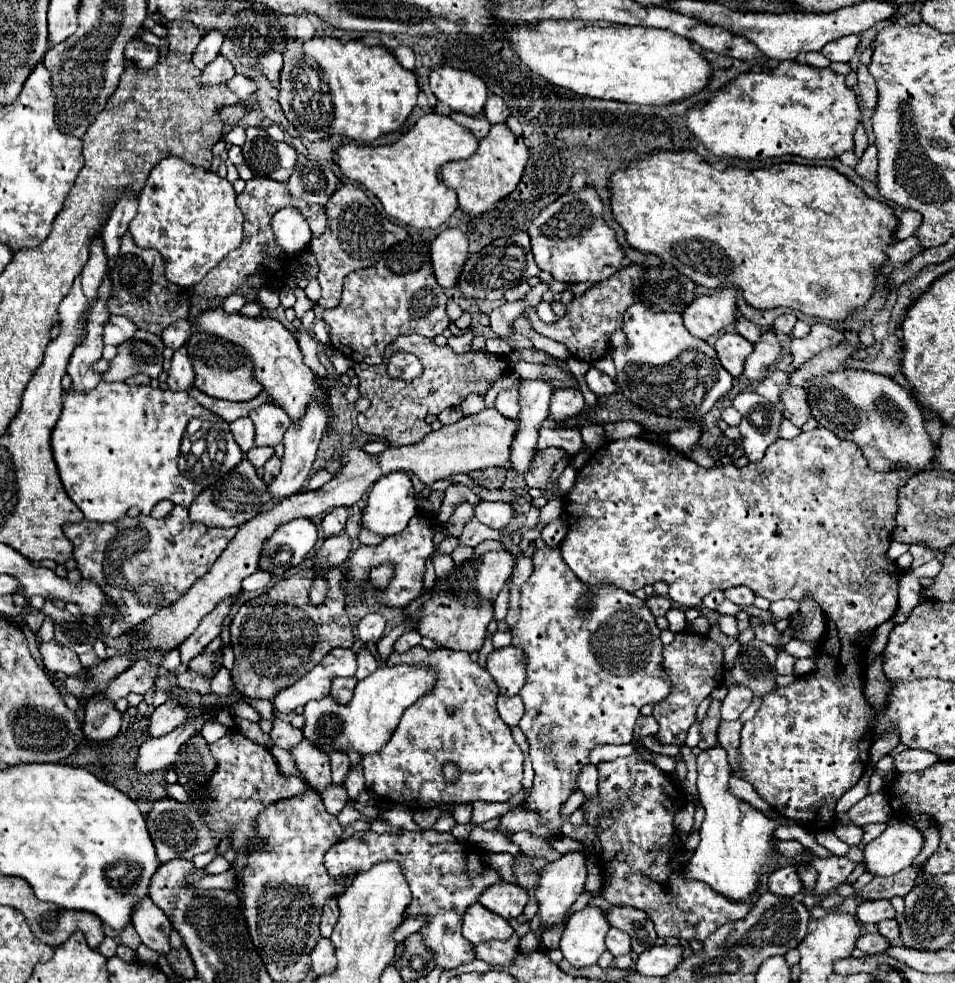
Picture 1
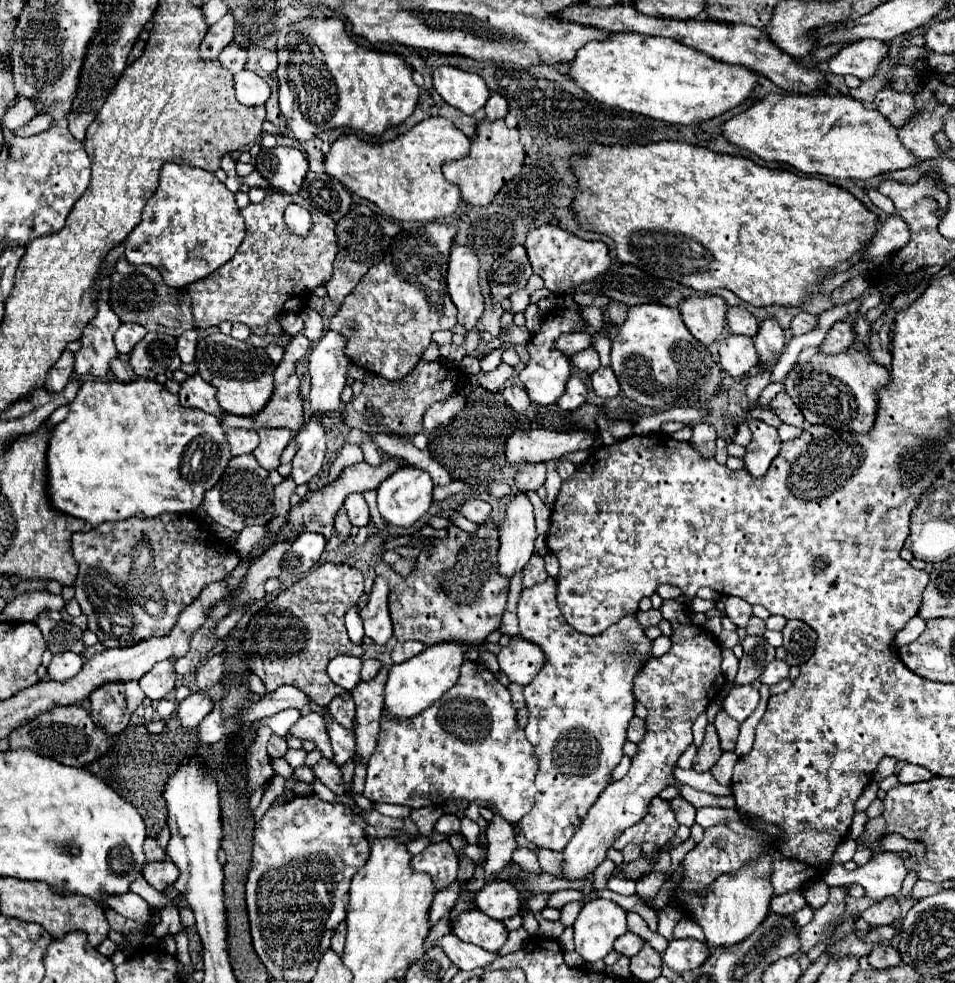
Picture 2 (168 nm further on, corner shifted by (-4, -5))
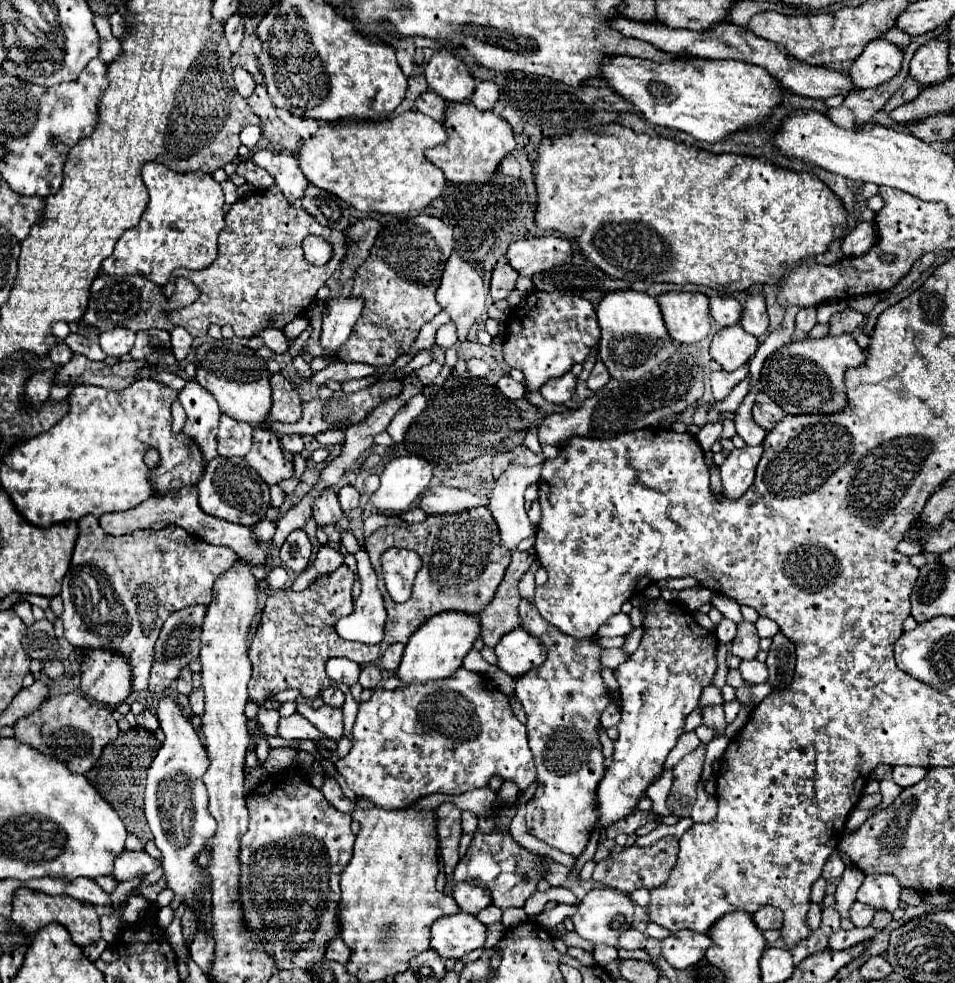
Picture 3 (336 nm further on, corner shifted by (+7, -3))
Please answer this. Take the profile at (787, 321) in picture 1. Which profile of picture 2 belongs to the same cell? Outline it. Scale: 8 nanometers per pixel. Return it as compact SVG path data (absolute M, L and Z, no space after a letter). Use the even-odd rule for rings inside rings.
M807 312L797 314L797 316L793 318L793 322L791 322L791 332L793 332L795 336L807 334L807 332L811 332L811 330L815 330L815 328L817 328L817 316L807 314Z

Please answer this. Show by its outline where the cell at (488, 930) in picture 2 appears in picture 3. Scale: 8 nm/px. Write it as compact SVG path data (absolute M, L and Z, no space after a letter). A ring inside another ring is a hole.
M462 910L432 924L432 948L442 958L462 958L476 948L484 948L488 926Z

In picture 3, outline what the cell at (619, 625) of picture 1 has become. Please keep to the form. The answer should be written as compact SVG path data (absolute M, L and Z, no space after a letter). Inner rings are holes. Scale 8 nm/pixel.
M522 598L518 612L522 628L548 650L548 658L540 668L516 680L516 696L526 712L528 742L538 770L536 792L526 802L526 830L548 846L578 856L598 822L598 812L594 810L596 786L606 770L602 746L598 744L600 714L610 702L610 692L602 680L600 658L604 648L598 636L574 640L568 634L560 634L550 622L540 618L532 600Z

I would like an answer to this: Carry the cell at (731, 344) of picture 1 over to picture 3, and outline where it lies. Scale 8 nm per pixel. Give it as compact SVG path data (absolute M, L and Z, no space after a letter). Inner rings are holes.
M736 324L730 328L722 328L714 334L710 344L710 356L726 372L732 372L750 362L750 358L756 354L756 348L758 340Z

